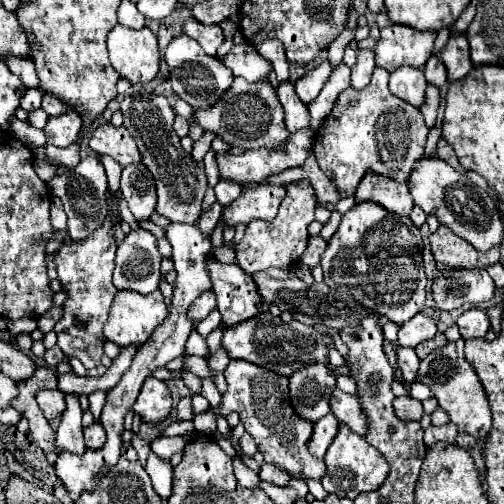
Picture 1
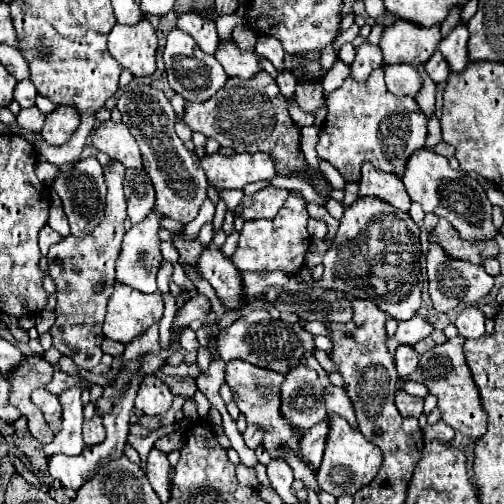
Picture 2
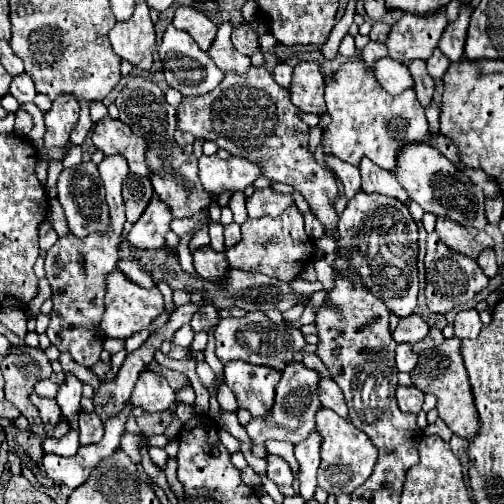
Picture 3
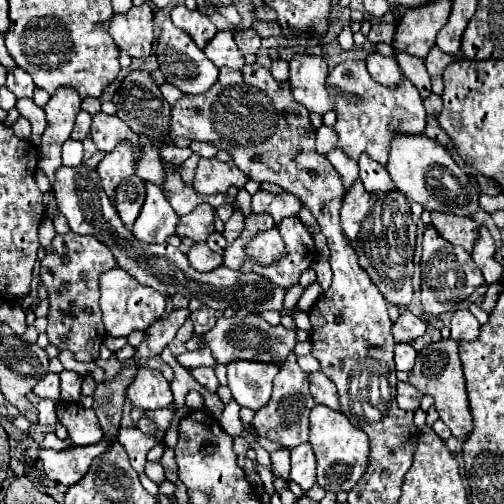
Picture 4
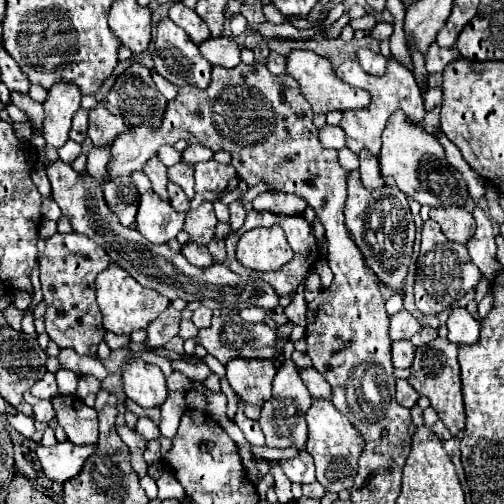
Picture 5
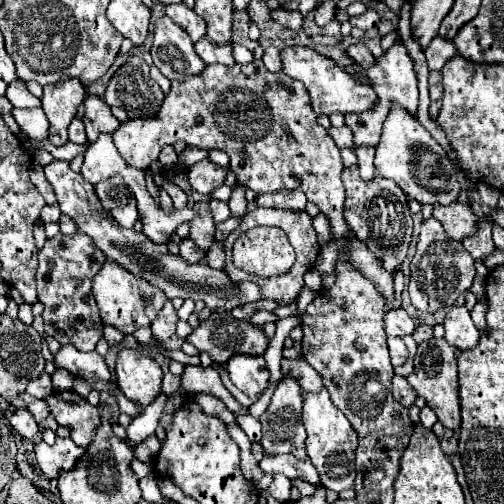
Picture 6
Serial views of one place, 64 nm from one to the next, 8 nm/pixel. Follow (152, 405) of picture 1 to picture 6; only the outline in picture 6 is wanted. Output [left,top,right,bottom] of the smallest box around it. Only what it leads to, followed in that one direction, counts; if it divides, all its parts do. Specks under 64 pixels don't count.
[116,348,162,406]

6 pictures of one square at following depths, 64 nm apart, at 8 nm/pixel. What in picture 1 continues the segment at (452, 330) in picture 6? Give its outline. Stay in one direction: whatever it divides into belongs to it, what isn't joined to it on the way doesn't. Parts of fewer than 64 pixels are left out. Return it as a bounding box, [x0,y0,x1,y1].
[456,308,490,340]

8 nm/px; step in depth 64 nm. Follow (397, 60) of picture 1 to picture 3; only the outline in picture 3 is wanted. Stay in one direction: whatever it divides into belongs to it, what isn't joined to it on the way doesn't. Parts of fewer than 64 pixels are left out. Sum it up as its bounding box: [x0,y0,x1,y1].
[388,8,446,60]

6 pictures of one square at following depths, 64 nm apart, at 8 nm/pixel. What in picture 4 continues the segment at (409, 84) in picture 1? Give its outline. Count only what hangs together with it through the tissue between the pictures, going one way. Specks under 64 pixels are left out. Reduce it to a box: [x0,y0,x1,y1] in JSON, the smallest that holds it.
[366,52,402,86]

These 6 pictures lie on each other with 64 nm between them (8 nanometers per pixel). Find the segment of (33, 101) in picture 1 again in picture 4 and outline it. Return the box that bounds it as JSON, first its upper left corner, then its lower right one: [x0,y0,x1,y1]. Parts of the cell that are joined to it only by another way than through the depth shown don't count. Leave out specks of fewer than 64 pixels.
[6,66,34,98]

